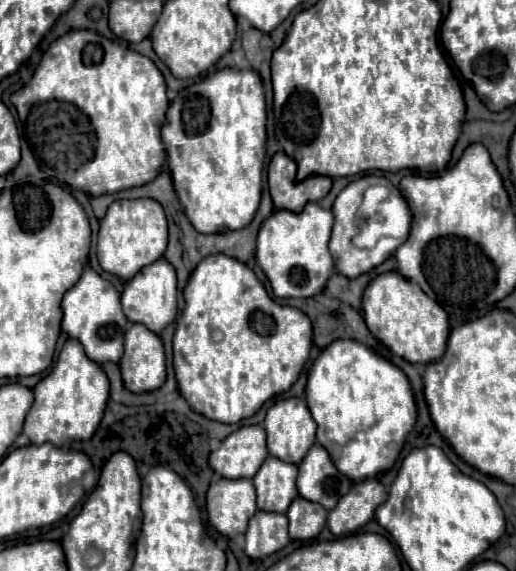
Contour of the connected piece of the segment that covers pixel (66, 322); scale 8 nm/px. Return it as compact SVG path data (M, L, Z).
M87 267L81 275L81 279L77 281L77 285L73 285L61 303L61 311L63 311L63 321L61 321L61 329L71 337L77 339L87 357L99 365L111 361L111 363L119 363L119 355L123 355L123 335L127 331L127 319L119 307L119 293L115 291L115 287L105 281L103 277L99 277L91 267Z

